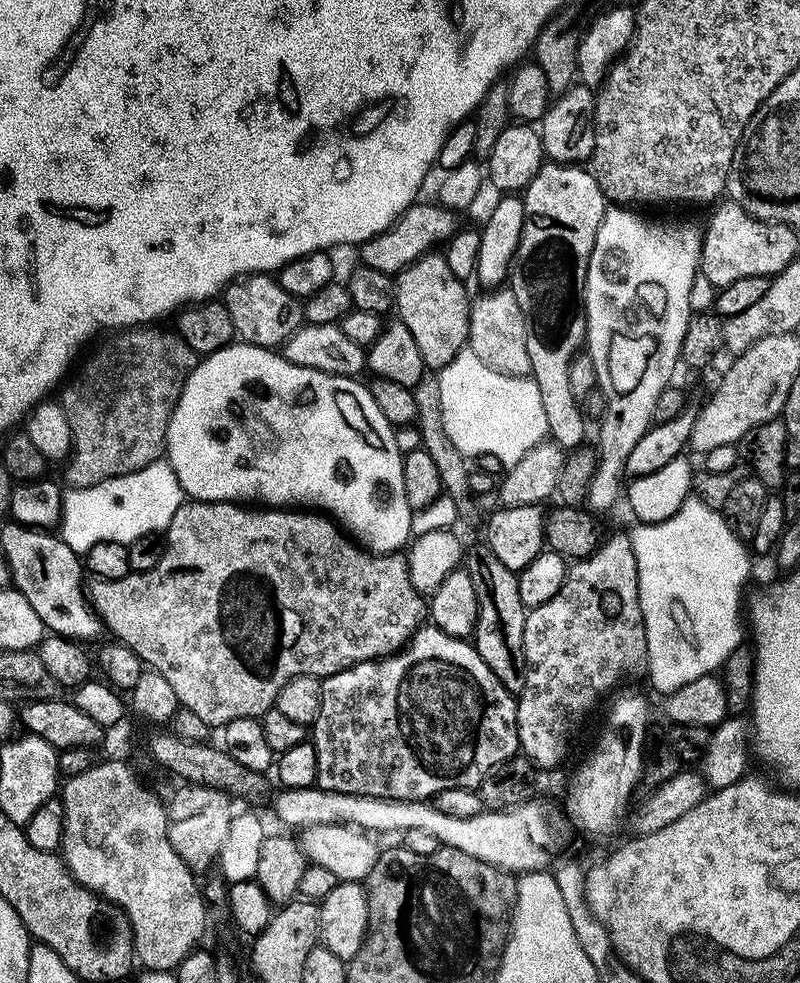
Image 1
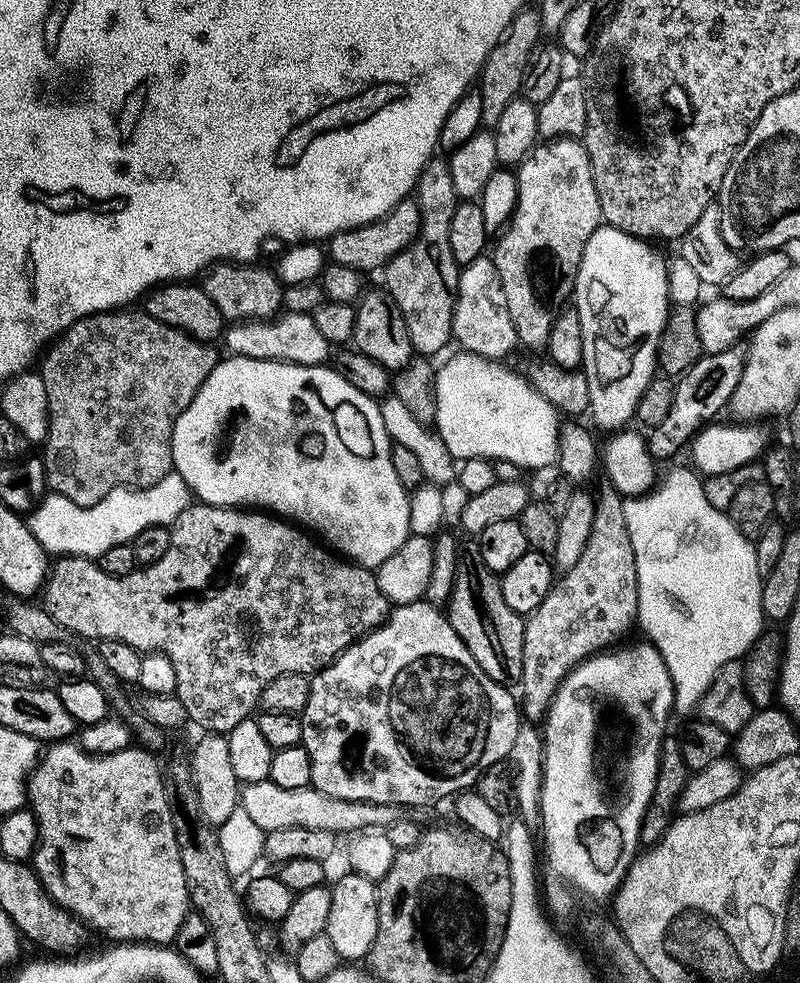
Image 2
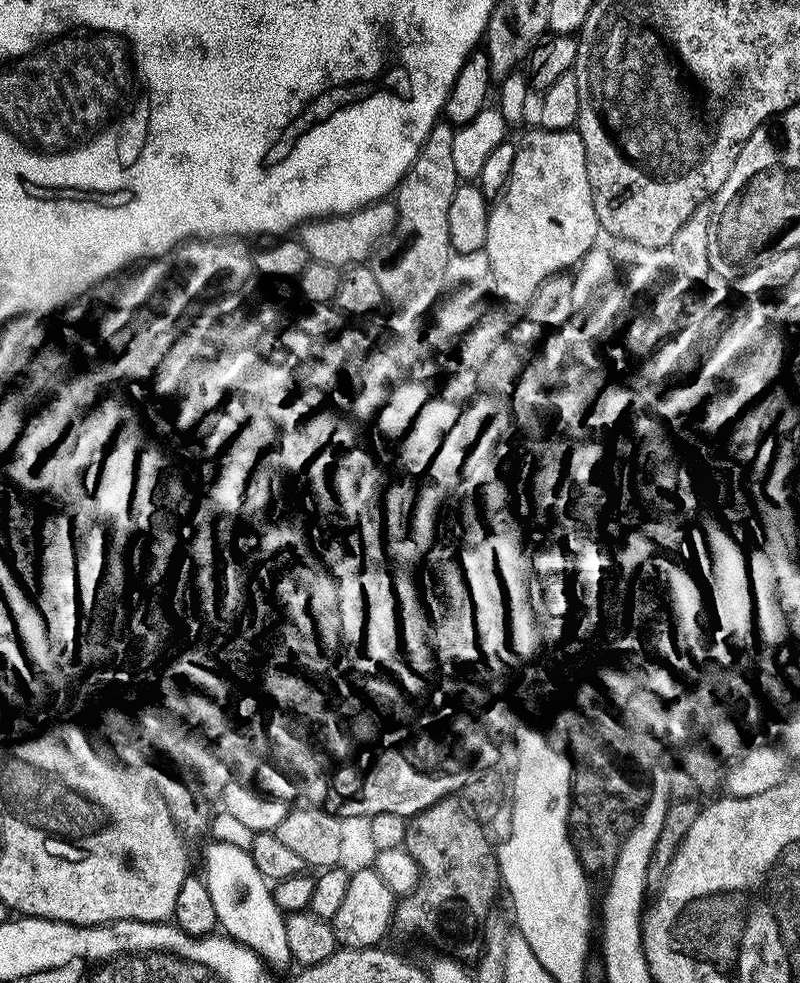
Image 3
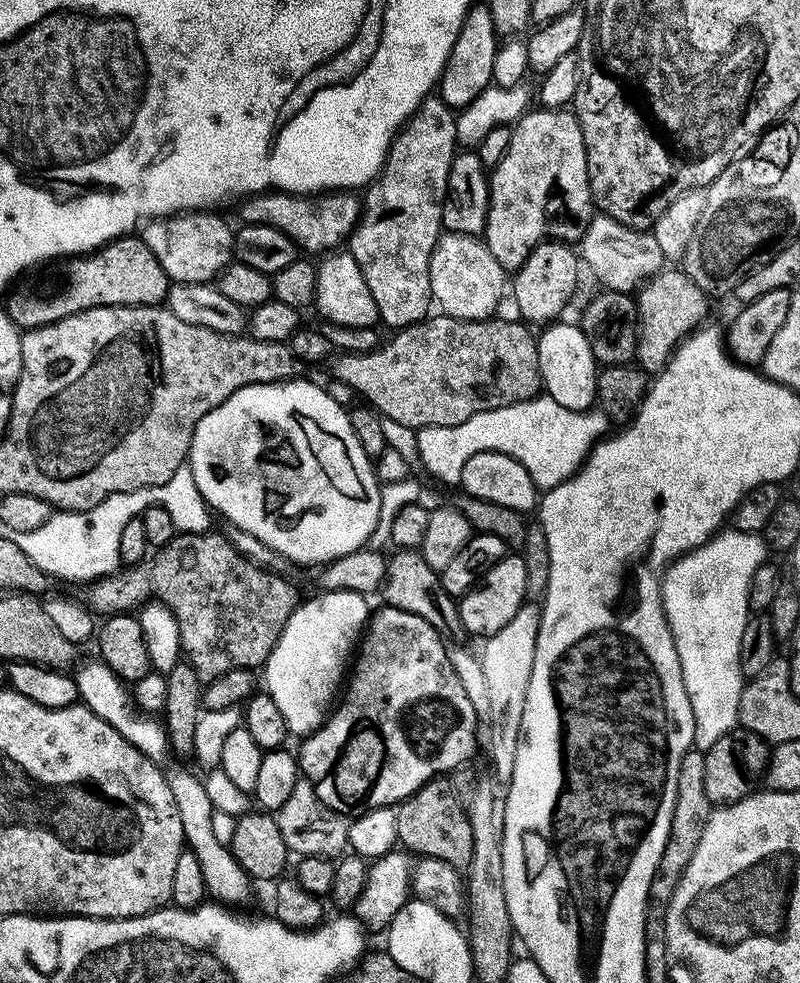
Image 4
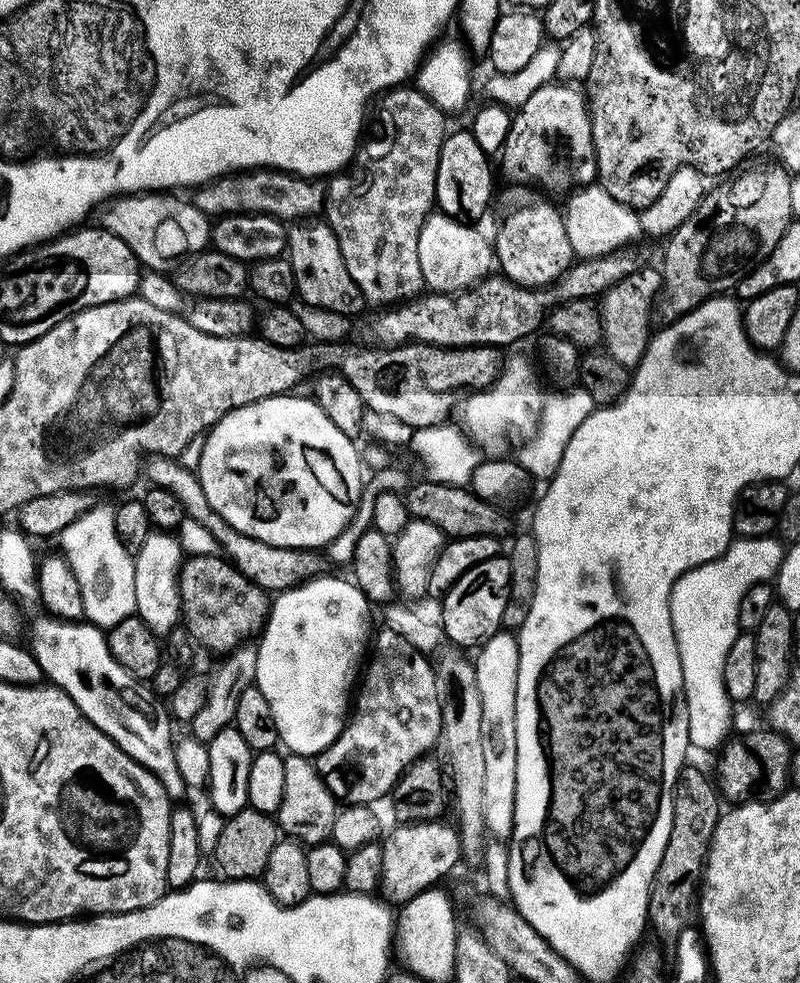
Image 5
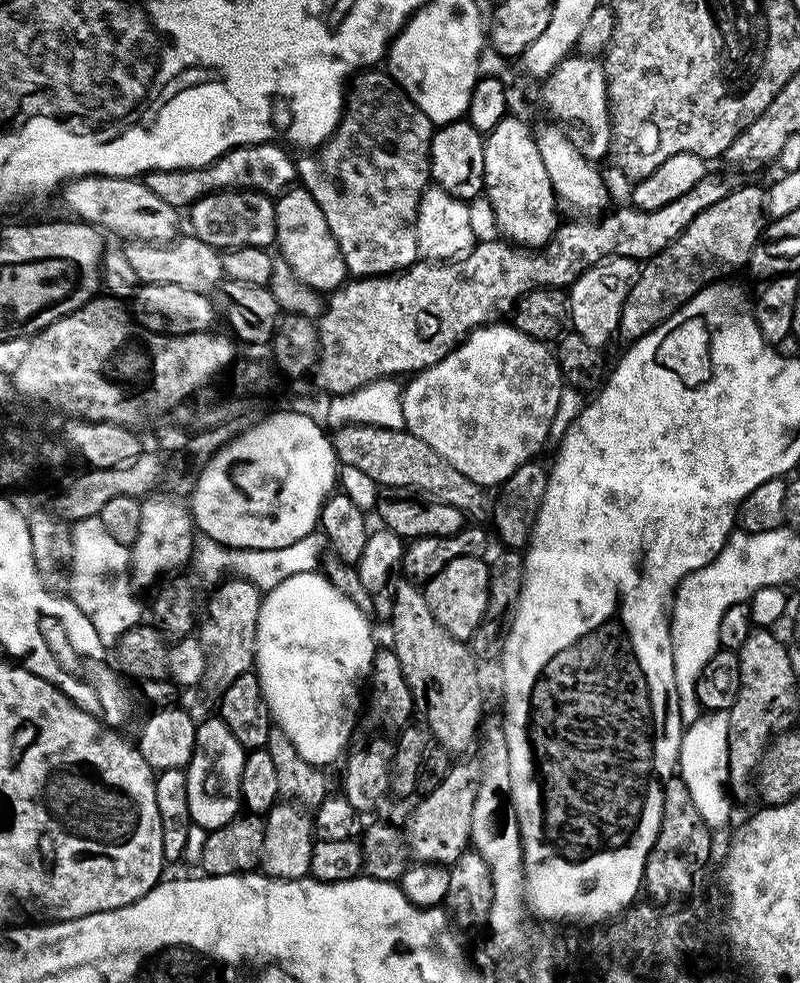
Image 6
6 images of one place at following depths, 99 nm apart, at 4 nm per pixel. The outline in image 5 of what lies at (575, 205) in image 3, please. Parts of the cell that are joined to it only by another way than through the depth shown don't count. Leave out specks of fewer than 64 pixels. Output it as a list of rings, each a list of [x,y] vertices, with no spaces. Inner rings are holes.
[[[568,82],[543,84],[526,98],[523,106],[515,109],[510,134],[506,134],[506,142],[498,156],[499,171],[500,168],[504,171],[506,179],[525,180],[528,183],[525,185],[545,188],[540,189],[545,193],[563,194],[571,193],[577,186],[591,185],[597,179],[588,101],[585,93],[576,88],[579,87]]]

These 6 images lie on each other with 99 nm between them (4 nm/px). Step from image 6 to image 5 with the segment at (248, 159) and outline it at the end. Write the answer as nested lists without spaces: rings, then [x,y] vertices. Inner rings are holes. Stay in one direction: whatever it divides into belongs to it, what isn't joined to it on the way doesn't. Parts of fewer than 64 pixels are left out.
[[[266,168],[241,170],[201,184],[190,192],[190,203],[209,218],[262,214],[285,222],[304,222],[324,212],[325,185],[319,179]]]

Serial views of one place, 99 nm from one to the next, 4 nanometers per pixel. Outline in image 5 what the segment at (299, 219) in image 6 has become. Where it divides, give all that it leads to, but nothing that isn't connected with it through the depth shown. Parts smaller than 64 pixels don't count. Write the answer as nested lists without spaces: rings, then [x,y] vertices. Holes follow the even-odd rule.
[[[326,222],[293,223],[288,228],[286,258],[292,263],[299,299],[305,300],[310,306],[341,312],[347,317],[351,317],[352,312],[358,311],[360,307],[365,307],[364,297],[361,296],[354,278],[350,278],[346,262],[342,262],[342,250],[338,250],[338,238]]]

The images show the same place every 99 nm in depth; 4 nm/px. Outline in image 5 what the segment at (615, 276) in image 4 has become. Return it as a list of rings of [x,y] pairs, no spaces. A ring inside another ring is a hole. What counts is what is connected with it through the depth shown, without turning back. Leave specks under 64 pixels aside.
[[[584,186],[573,191],[567,197],[568,208],[564,217],[566,234],[570,234],[570,246],[573,253],[580,258],[605,256],[627,248],[642,236],[640,229],[640,212],[627,208],[622,202],[610,198],[605,188],[599,186]]]

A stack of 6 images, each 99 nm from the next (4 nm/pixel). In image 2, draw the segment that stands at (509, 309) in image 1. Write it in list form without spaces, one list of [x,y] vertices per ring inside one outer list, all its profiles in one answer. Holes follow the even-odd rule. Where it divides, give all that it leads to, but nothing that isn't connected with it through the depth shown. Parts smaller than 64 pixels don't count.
[[[487,255],[479,256],[474,262],[463,265],[460,269],[460,281],[456,291],[456,305],[454,306],[454,322],[452,323],[452,338],[465,352],[473,352],[475,356],[485,356],[487,360],[503,361],[503,356],[511,354],[518,348],[514,322],[510,322],[510,314],[504,305],[504,295],[500,289],[500,279],[496,268]]]

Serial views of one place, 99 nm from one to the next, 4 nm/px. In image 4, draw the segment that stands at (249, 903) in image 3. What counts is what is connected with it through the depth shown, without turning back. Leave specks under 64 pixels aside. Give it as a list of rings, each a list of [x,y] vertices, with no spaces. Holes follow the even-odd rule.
[[[184,768],[167,769],[166,775],[170,794],[174,794],[178,814],[182,817],[182,830],[187,847],[195,854],[199,865],[202,866],[202,878],[208,887],[208,896],[224,906],[246,903],[252,896],[253,881],[244,873],[242,866],[238,866],[231,847],[214,838],[212,822],[214,809],[201,777],[199,775],[196,777],[194,773],[187,772]]]

